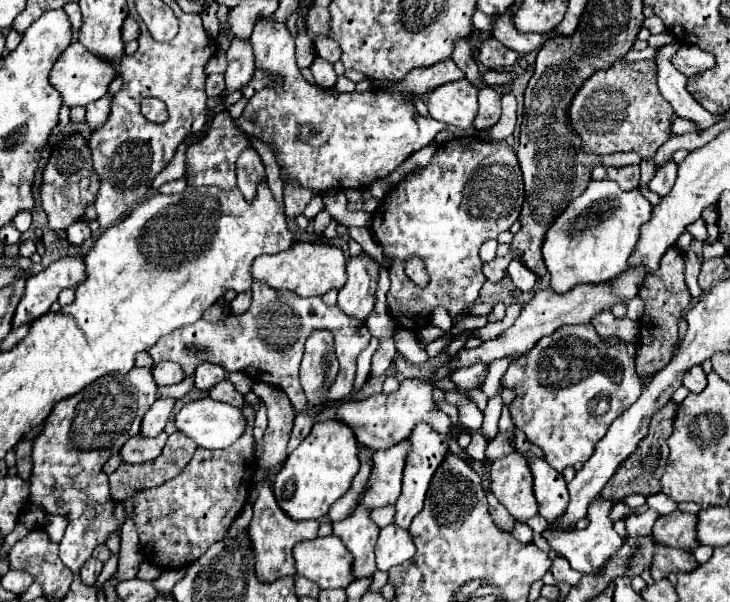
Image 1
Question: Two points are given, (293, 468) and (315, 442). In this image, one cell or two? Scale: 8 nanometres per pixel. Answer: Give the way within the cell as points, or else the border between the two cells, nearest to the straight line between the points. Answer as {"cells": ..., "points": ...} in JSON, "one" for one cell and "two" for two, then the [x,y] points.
{"cells":"one","points":[[304,462]]}

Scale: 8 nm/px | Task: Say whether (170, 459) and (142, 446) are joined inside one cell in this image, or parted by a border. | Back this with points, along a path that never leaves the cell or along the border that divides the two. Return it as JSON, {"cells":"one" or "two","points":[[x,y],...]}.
{"cells":"two","points":[[123,462],[138,464],[157,459],[162,454],[169,436]]}

